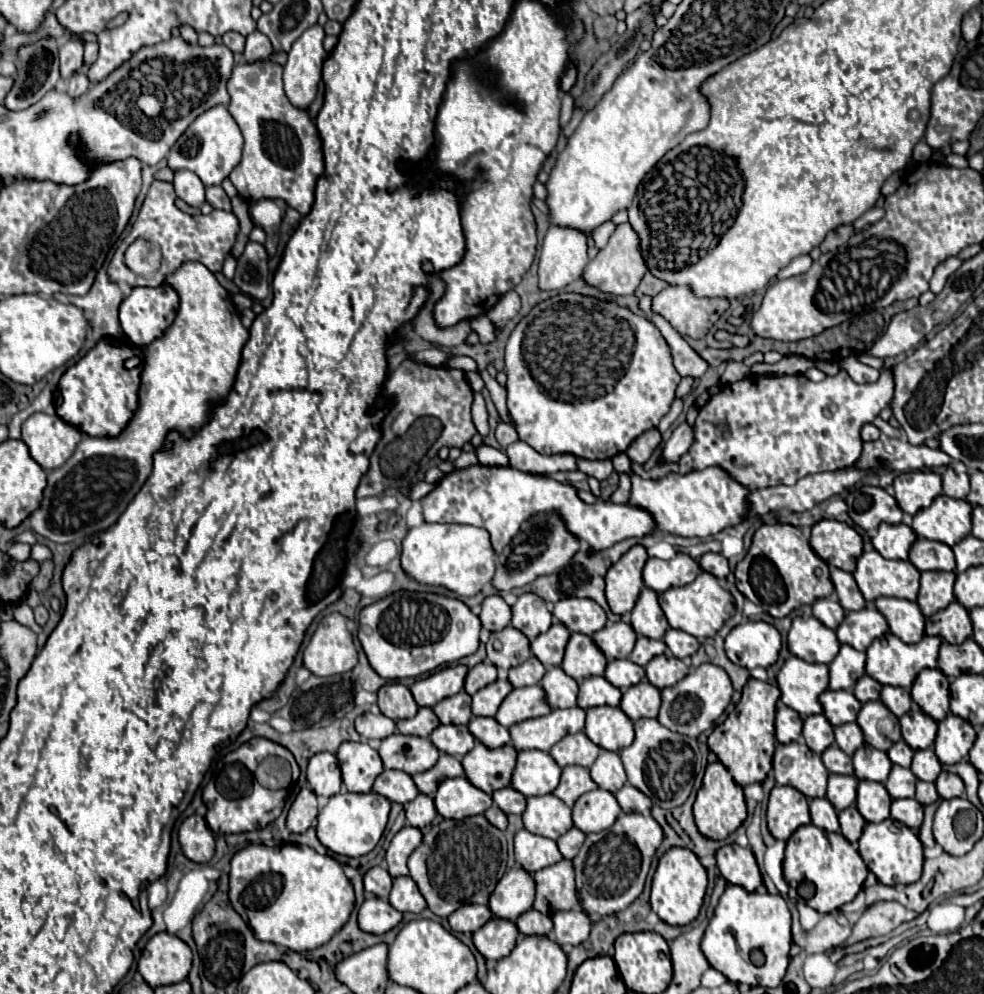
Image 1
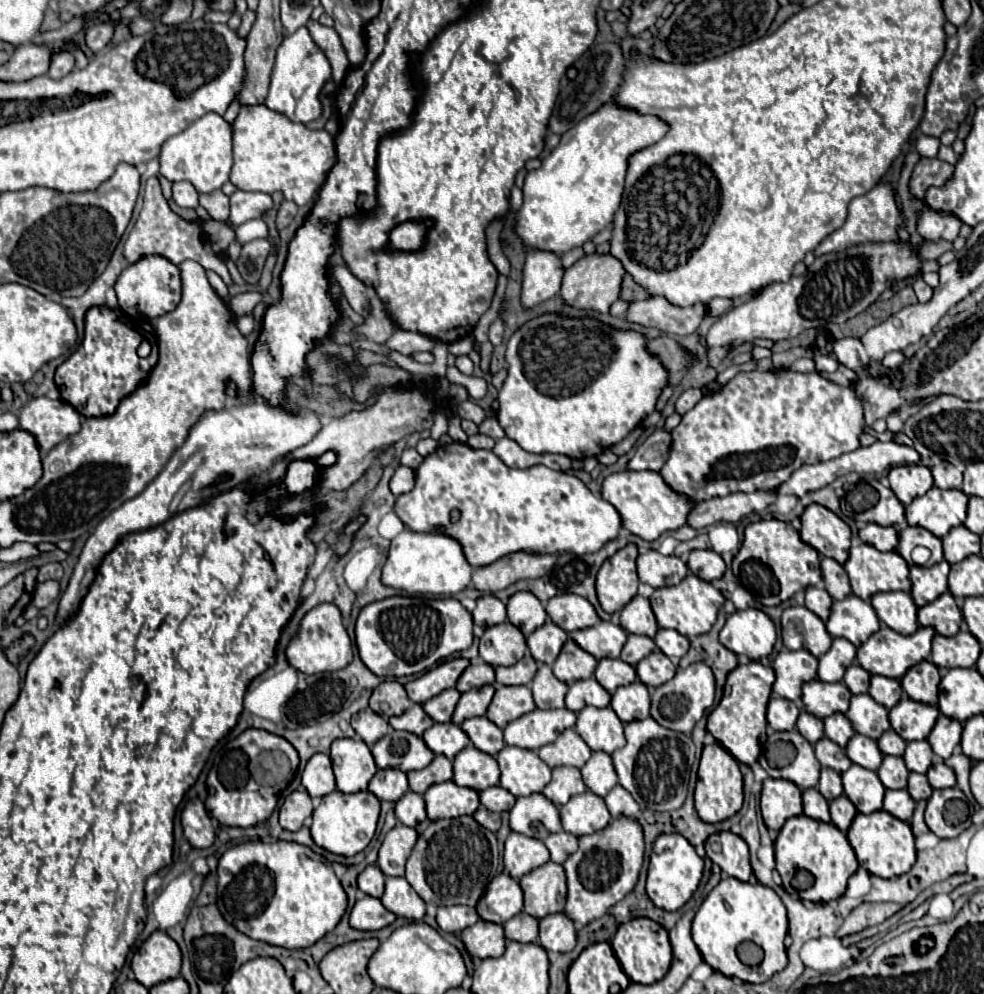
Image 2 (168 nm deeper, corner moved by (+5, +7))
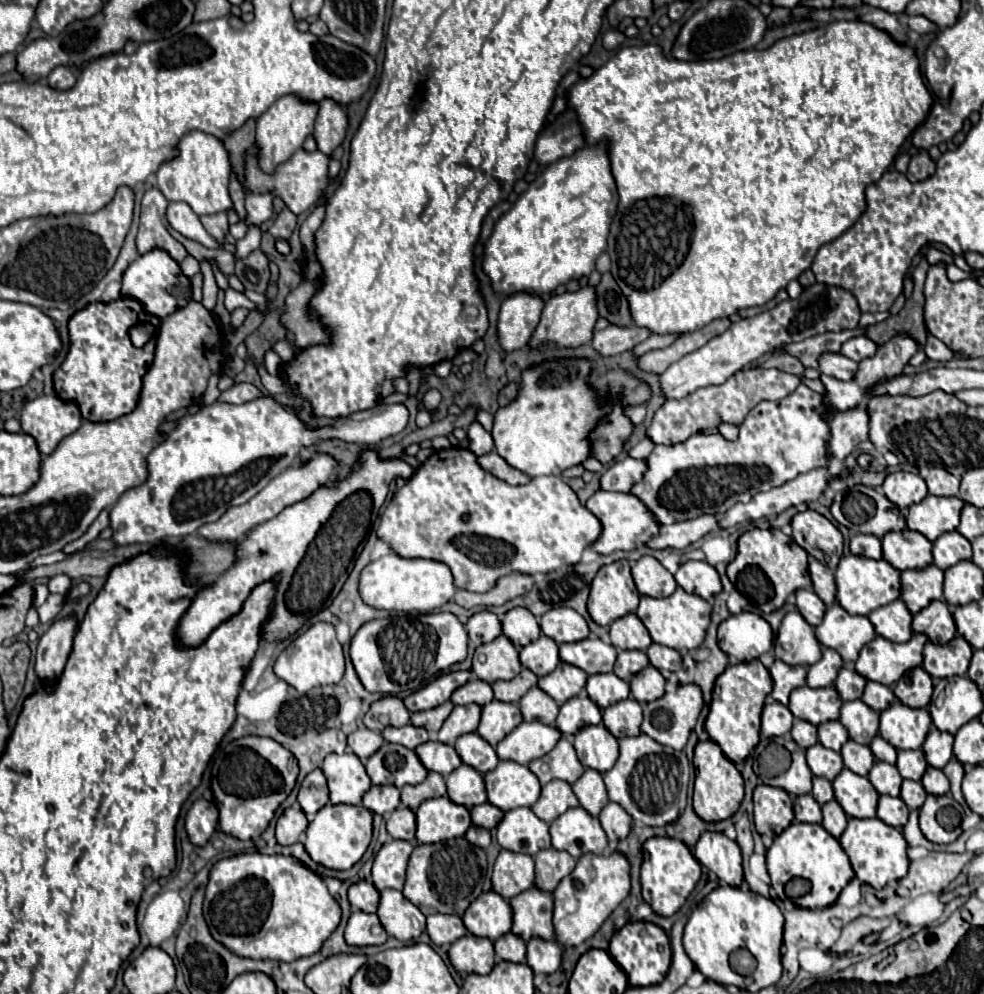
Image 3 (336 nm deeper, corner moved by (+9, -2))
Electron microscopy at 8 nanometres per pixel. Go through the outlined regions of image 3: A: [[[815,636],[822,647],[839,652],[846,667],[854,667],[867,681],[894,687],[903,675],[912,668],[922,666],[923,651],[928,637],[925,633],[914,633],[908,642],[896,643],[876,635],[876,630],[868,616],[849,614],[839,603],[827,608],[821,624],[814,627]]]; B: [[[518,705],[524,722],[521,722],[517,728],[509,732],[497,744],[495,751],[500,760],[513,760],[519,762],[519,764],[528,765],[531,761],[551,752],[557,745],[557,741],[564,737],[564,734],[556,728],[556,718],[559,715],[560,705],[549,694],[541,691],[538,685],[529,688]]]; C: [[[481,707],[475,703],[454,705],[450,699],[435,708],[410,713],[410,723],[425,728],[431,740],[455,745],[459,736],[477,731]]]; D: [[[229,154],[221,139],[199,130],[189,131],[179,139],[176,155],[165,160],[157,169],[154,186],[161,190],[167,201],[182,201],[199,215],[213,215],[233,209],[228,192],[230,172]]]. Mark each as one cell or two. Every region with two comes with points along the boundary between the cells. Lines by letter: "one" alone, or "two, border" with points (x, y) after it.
A: two, border (875, 634), (858, 652), (853, 665)
B: two, border (524, 722), (538, 719), (543, 723), (555, 725)
C: two, border (454, 705), (438, 730), (436, 738)
D: one

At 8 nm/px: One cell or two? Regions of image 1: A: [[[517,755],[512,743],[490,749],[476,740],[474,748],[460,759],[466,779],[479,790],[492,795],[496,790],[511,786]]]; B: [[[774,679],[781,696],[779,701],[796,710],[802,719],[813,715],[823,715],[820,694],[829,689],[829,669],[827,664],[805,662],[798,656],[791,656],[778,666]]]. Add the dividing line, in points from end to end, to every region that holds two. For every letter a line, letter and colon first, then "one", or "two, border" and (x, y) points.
A: one
B: one

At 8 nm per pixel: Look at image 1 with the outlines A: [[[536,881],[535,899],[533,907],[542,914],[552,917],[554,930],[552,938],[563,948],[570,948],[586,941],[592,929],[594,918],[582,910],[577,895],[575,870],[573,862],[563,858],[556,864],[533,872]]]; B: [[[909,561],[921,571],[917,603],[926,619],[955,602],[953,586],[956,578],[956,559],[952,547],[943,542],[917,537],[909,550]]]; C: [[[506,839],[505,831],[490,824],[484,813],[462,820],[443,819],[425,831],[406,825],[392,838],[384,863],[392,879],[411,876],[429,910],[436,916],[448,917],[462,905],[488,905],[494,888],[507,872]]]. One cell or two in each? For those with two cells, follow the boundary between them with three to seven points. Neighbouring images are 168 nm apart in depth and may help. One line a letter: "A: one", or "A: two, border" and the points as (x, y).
A: two, border (579, 907), (561, 910), (555, 912), (552, 916)
B: two, border (921, 571), (953, 570), (955, 572)
C: two, border (424, 831), (421, 842), (407, 857), (406, 865), (409, 874)

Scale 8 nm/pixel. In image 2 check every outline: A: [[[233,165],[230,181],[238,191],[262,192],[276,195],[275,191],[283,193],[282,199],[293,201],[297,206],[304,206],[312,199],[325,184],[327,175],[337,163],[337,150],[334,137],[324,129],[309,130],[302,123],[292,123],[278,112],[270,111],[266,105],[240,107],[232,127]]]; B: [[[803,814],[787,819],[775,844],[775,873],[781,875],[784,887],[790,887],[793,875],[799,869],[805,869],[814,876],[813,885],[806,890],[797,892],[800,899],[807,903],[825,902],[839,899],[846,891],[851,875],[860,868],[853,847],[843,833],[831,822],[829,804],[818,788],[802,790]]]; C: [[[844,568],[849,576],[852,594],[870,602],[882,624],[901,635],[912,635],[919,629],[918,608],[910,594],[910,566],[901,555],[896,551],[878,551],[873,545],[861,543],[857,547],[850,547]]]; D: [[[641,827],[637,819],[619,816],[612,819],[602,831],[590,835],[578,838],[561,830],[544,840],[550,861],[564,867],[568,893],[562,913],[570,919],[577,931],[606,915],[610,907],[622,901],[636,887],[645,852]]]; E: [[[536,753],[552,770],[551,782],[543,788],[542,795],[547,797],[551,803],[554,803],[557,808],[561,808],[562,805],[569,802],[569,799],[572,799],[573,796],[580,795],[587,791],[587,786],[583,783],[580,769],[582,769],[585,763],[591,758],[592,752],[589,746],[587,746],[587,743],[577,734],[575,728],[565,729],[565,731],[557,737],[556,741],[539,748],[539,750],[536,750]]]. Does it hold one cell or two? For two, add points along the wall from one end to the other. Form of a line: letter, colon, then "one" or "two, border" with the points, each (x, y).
A: one
B: two, border (803, 814), (821, 821), (830, 822)
C: two, border (909, 592), (905, 590), (878, 592), (870, 602)
D: two, border (578, 838), (577, 848), (561, 864)
E: two, border (551, 769), (557, 765), (567, 765), (574, 766), (579, 770)

